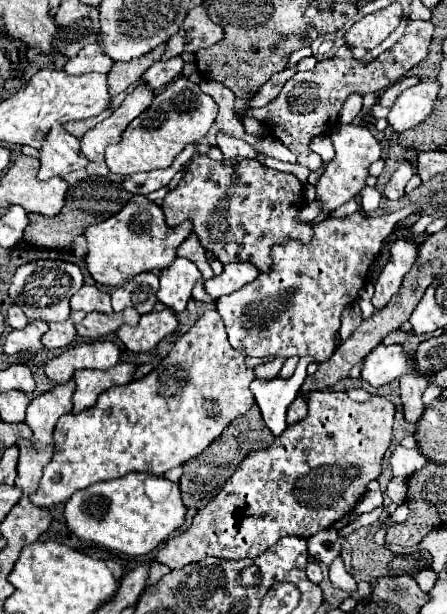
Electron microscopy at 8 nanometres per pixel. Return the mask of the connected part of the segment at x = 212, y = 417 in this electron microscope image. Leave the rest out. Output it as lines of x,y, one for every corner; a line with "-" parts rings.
215,308
207,310
197,320
197,324
175,342
175,348
167,354
167,358
145,378
133,380
127,386
109,388
99,396
93,408
87,408
79,414
69,412
59,418
53,432
55,452
51,462
45,466
39,490
31,496
31,502
49,508
67,502
73,492
83,490
95,482
121,478
129,472
165,474
169,468
181,466
189,458
201,454
235,418
249,410
253,404
249,382
253,378
253,370
245,366
245,356
229,344
219,312

